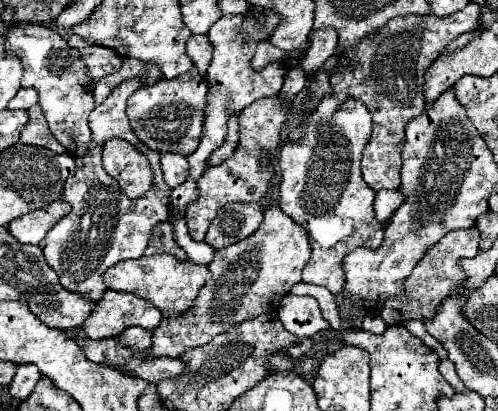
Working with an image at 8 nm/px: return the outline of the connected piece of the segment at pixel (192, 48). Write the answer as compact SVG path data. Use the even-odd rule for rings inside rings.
M191 36L187 42L187 56L203 76L211 64L211 42L207 42L207 36Z

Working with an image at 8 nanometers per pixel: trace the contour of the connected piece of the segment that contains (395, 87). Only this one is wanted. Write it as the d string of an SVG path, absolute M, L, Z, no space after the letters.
M471 2L463 10L445 18L437 18L431 14L397 16L389 20L379 32L365 37L353 48L337 54L339 64L331 72L333 94L321 102L321 106L315 112L315 118L329 118L335 112L335 106L347 98L361 100L367 106L367 110L373 116L373 132L369 144L363 150L361 170L365 182L375 192L383 188L399 188L401 184L401 144L405 142L407 122L423 114L427 108L427 100L423 96L427 68L439 58L439 54L451 40L465 32L471 32L477 26L477 22L479 6Z

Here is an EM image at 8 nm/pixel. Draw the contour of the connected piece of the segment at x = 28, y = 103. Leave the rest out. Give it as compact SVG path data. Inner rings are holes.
M21 88L17 96L9 102L7 108L11 110L29 110L33 104L37 104L37 92L33 88Z

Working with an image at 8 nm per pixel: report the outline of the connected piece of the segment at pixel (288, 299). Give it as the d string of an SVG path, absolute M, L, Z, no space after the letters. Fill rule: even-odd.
M287 294L279 306L279 320L283 322L285 330L295 336L313 336L321 330L330 328L323 318L319 304L313 298Z

